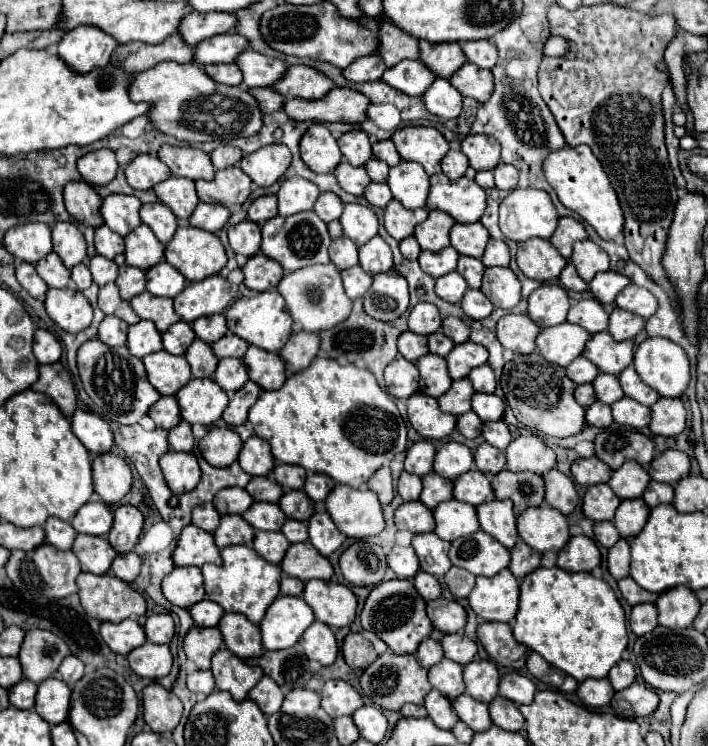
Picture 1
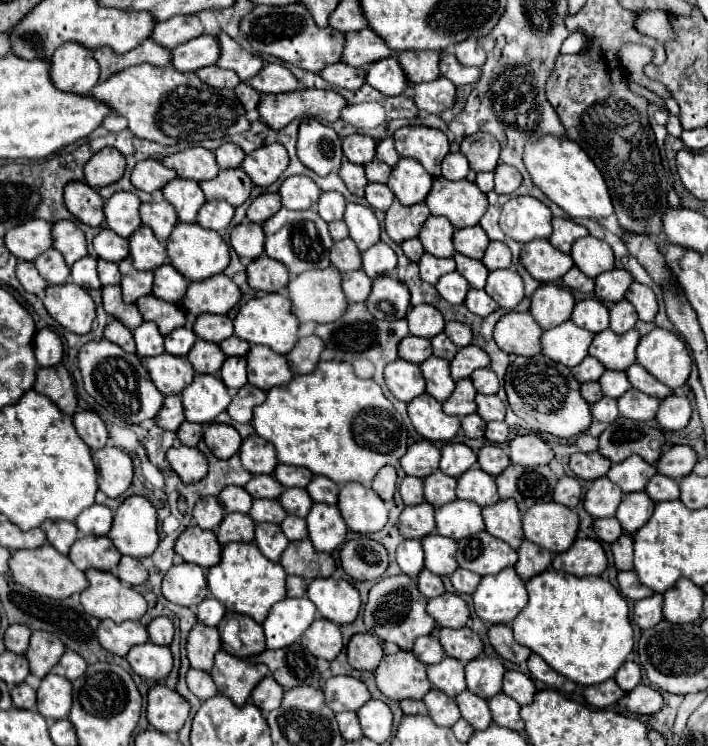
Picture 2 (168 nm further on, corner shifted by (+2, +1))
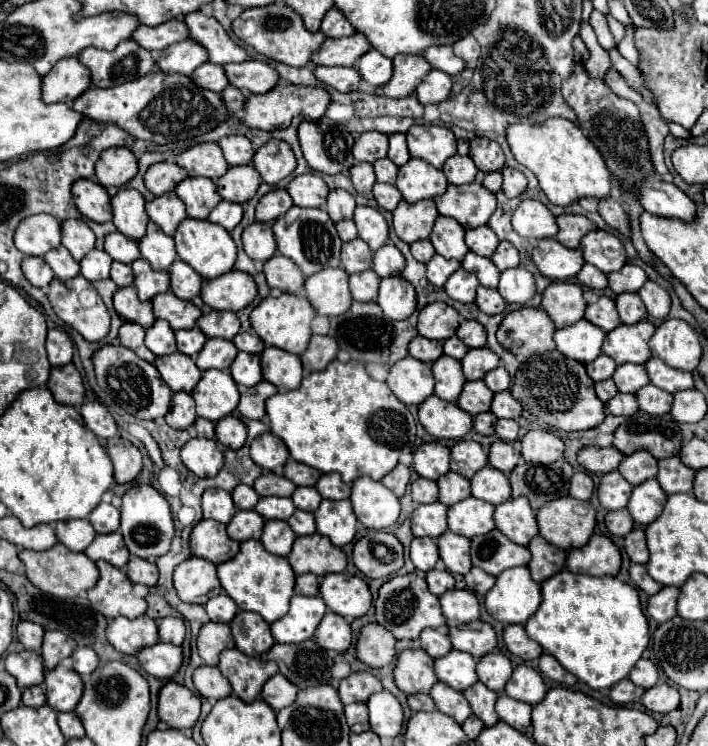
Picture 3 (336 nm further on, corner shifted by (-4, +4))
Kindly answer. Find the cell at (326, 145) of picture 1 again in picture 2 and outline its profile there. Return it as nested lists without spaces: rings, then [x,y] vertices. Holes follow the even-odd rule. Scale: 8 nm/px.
[[[304,119],[298,131],[298,159],[322,177],[338,171],[344,159],[338,133],[318,119]]]

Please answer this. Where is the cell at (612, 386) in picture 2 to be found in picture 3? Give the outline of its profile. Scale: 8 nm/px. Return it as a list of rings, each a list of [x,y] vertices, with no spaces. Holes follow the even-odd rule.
[[[622,364],[614,372],[612,380],[620,392],[638,392],[642,386],[650,384],[646,368],[642,364]]]

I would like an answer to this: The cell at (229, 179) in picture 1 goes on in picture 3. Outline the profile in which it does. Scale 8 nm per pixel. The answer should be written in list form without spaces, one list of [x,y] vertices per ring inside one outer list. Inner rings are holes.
[[[250,164],[234,166],[234,168],[228,168],[228,172],[222,178],[218,178],[216,184],[218,184],[218,192],[222,194],[224,200],[244,204],[256,194],[256,190],[260,186],[260,174]]]

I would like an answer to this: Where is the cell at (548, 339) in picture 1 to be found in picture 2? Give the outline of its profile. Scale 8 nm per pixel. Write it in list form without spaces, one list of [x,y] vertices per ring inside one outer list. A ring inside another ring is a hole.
[[[566,321],[554,329],[544,331],[540,339],[542,353],[552,361],[560,361],[562,365],[574,367],[588,355],[592,337],[594,335],[590,331],[574,325],[572,321]]]

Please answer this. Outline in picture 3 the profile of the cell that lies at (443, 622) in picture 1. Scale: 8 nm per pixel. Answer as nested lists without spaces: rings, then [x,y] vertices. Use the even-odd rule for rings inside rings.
[[[450,590],[440,596],[442,612],[448,620],[448,626],[466,624],[478,618],[478,598],[470,590]]]

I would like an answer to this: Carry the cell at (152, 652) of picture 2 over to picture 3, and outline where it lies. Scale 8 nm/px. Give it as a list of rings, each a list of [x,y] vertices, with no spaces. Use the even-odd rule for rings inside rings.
[[[158,642],[150,648],[140,650],[138,662],[150,676],[160,680],[170,680],[182,666],[182,648]]]

